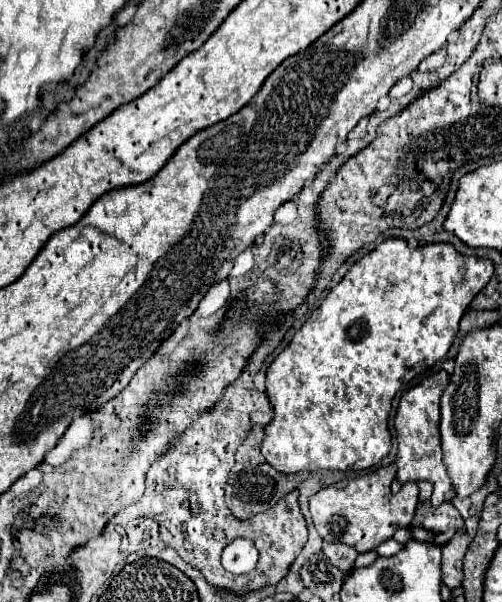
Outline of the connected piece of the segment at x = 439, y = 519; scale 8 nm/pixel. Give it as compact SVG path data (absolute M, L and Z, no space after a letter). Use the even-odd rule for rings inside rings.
M422 480L422 482L418 482L418 486L420 486L420 502L416 508L418 518L414 518L414 522L410 526L412 536L420 542L444 546L458 530L464 528L464 520L462 520L460 512L450 502L444 502L438 508L430 506L432 484ZM416 522L428 532L426 536L416 536Z

